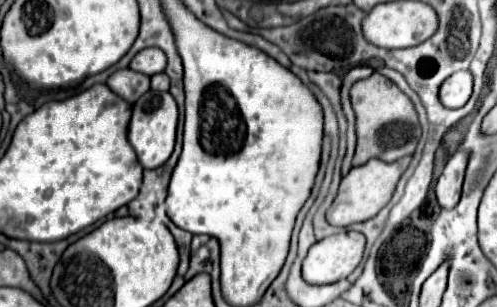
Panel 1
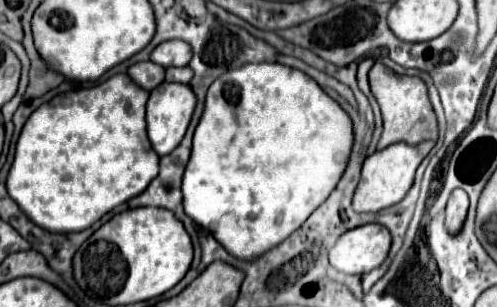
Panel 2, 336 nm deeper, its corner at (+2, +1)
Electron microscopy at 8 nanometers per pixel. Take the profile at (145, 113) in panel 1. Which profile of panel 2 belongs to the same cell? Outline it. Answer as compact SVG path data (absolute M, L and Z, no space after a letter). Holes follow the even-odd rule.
M163 82L155 90L151 90L149 102L147 102L147 136L149 136L149 142L151 142L153 150L159 156L169 154L183 140L185 130L191 122L193 110L195 110L195 94L187 84Z

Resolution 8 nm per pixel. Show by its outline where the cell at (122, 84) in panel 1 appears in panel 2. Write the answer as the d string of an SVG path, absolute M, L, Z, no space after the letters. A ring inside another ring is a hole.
M137 62L137 64L133 64L133 66L127 70L127 74L129 74L129 78L131 78L137 86L141 86L143 90L149 92L149 90L153 90L155 86L159 86L159 84L163 82L163 78L165 78L165 68L153 64L153 62Z

